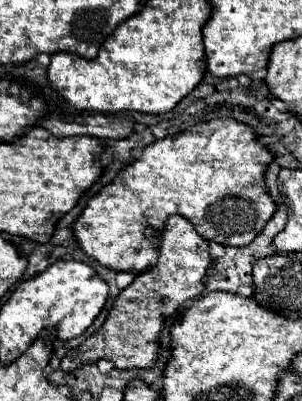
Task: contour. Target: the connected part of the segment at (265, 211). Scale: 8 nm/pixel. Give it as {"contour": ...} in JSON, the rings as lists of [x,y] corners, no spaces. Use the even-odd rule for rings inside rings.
{"contour":[[[212,119],[212,123],[208,123],[208,131],[210,135],[184,131],[174,137],[150,143],[138,161],[126,165],[124,171],[118,173],[118,177],[110,185],[94,195],[90,199],[90,205],[72,227],[84,253],[114,271],[142,273],[154,267],[158,261],[156,235],[164,229],[164,223],[170,215],[182,215],[190,219],[198,229],[202,223],[200,235],[206,241],[234,247],[242,247],[254,241],[254,237],[264,229],[268,219],[276,213],[276,203],[270,199],[264,183],[264,173],[276,155],[258,141],[258,133],[250,125],[238,123],[234,119]],[[146,227],[158,229],[156,235],[146,237]]]}

